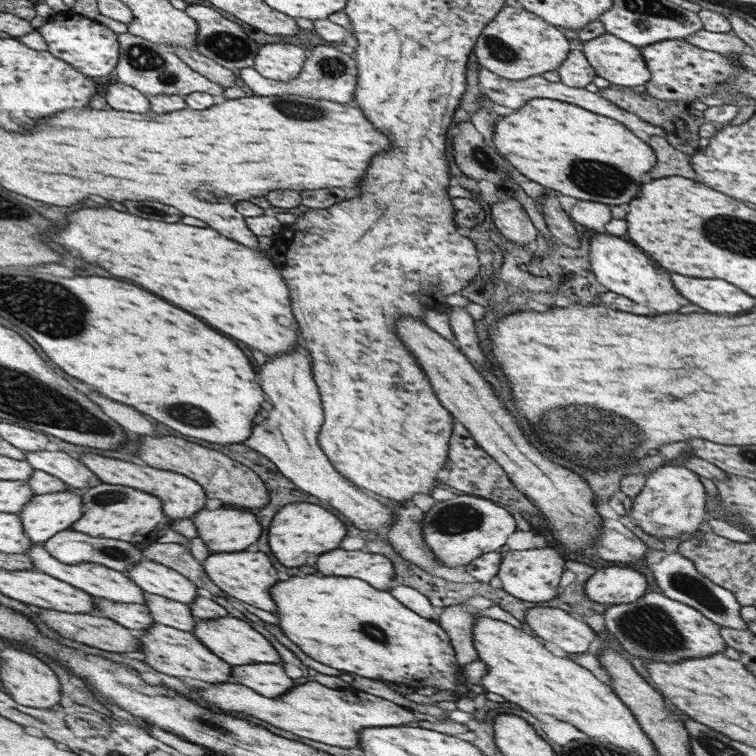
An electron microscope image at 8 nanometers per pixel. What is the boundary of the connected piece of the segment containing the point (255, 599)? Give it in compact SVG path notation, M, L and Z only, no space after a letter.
M251 549L238 552L211 553L204 560L201 573L208 575L210 580L219 586L225 594L230 594L230 596L234 596L246 604L252 604L260 610L274 612L274 602L270 598L268 588L278 582L278 572L264 552L254 552Z

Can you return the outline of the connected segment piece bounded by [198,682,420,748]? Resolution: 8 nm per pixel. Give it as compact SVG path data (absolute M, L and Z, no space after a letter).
M318 682L296 686L278 698L260 696L242 684L214 684L210 688L198 688L198 694L202 696L204 702L208 700L210 706L220 708L222 712L242 712L242 714L260 718L280 730L288 730L296 736L324 742L330 746L340 746L340 748L358 746L358 732L362 728L402 726L402 724L416 722L418 721L416 718L420 718L413 711L408 712L402 706L388 702L384 698L378 698L366 692L360 692L358 696L356 692L348 692L348 690L330 690Z

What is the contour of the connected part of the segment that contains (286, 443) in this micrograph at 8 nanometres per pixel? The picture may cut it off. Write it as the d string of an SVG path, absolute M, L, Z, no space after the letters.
M296 346L292 354L270 358L260 368L262 390L268 394L274 410L262 424L258 424L258 428L254 428L254 436L250 435L245 440L246 446L269 458L288 480L304 492L325 500L356 528L378 533L382 526L391 526L395 522L395 512L379 498L342 476L320 448L317 436L323 425L324 414L308 352L304 346Z

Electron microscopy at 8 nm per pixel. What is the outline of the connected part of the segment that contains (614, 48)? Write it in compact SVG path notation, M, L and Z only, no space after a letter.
M604 33L583 42L583 53L598 76L611 84L634 88L651 80L651 69L645 64L641 47L617 36Z

